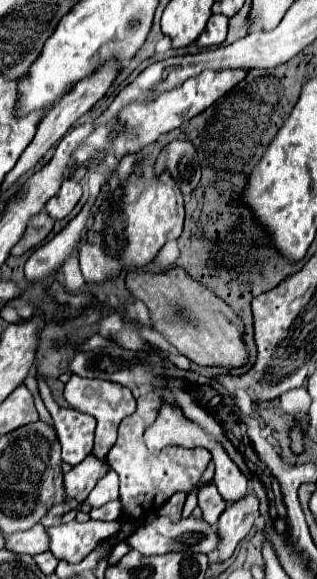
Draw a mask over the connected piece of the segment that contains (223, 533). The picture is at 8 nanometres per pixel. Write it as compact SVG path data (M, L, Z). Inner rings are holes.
M252 492L248 496L244 496L244 498L236 500L234 504L226 506L226 510L220 514L220 520L218 520L218 534L222 538L218 548L216 548L218 550L218 560L226 560L226 558L232 556L236 544L250 532L250 528L254 526L256 518L258 518L258 498Z

